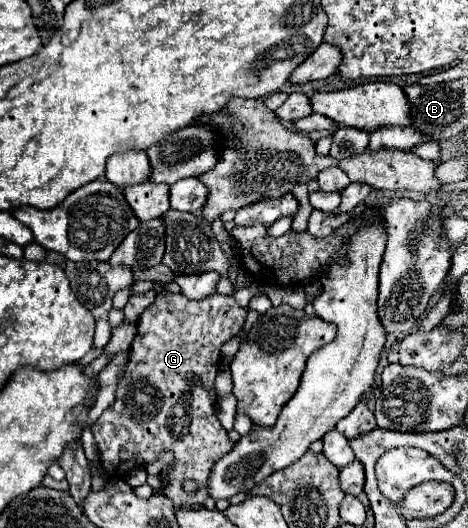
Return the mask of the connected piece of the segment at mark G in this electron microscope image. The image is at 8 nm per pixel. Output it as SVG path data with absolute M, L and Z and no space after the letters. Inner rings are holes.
M157 294L155 302L141 314L137 322L137 336L131 344L127 370L117 386L117 400L91 426L99 446L101 466L111 480L123 478L131 470L143 468L161 458L165 452L171 452L173 460L161 470L161 474L171 472L165 492L167 498L171 498L175 506L201 506L207 500L207 476L211 474L215 460L231 452L231 446L235 446L215 412L217 364L221 360L221 346L241 332L247 312L249 308L241 308L233 296L211 294L207 300L187 300L183 294ZM183 480L197 480L199 490L193 496L187 496L181 490Z

